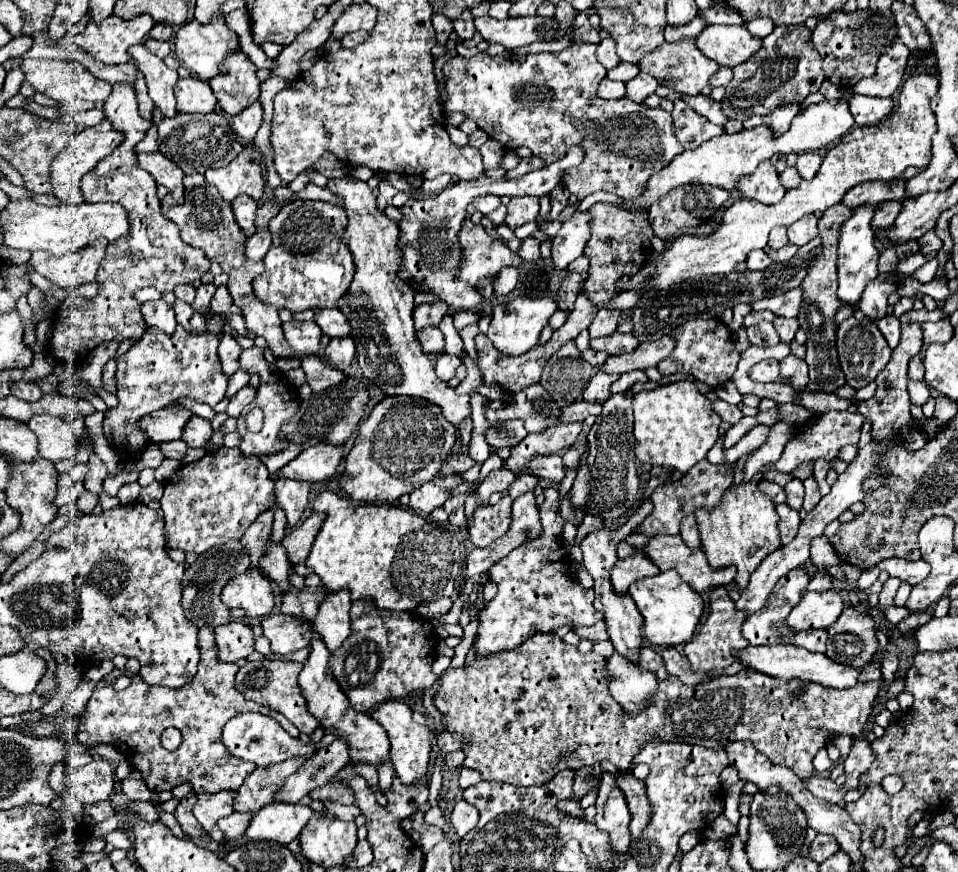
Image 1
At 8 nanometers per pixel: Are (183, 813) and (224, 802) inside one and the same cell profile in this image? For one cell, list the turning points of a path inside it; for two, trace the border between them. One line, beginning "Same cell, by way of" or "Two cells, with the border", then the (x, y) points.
Two cells, with the border (196, 795), (197, 802), (193, 809), (194, 816), (201, 824), (201, 829), (204, 829), (205, 833), (208, 833), (213, 840)

